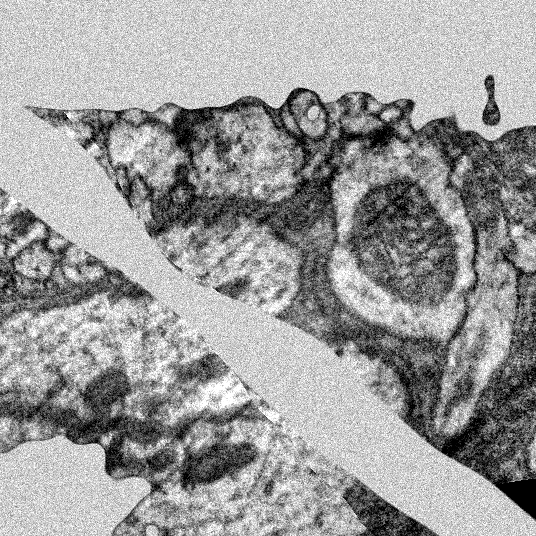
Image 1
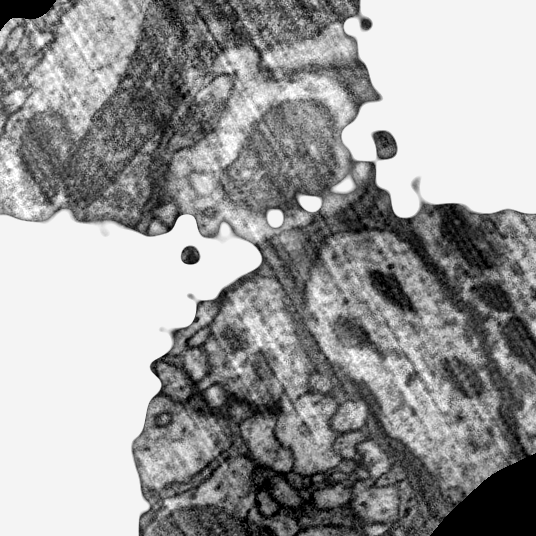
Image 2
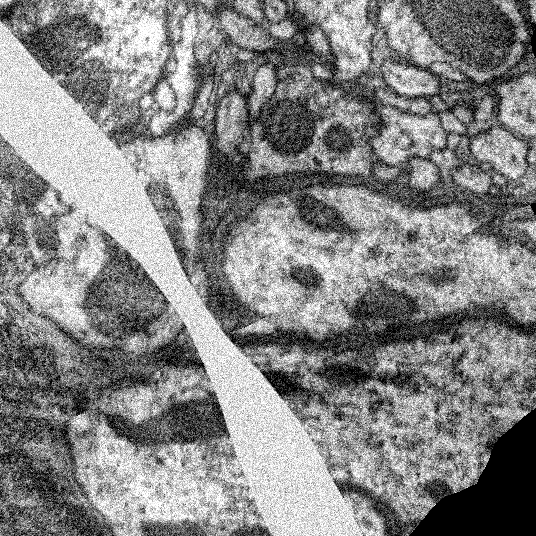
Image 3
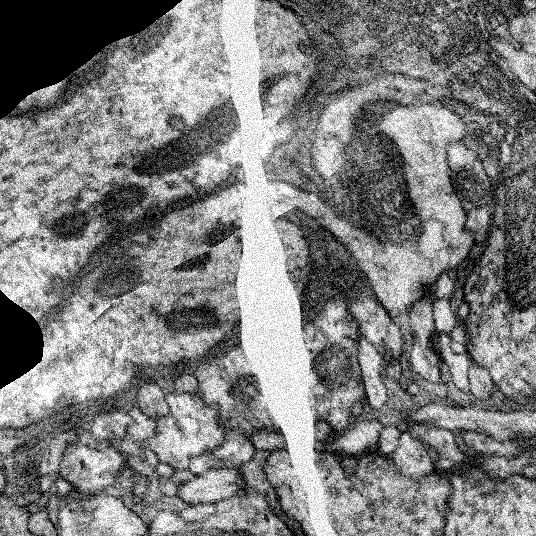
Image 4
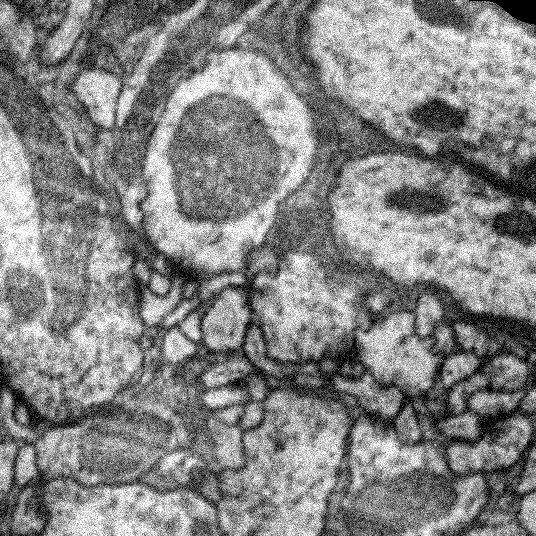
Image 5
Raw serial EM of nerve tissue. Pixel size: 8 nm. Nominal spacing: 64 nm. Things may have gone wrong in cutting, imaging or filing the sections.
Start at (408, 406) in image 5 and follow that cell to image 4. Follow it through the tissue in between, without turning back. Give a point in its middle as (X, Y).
(197, 511)

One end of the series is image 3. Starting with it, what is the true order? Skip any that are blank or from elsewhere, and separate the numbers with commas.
3, 4, 2, 1, 5

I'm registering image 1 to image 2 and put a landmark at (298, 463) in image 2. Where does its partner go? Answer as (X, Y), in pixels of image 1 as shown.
(122, 126)

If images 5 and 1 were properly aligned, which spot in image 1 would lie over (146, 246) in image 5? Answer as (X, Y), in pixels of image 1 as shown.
(426, 140)

